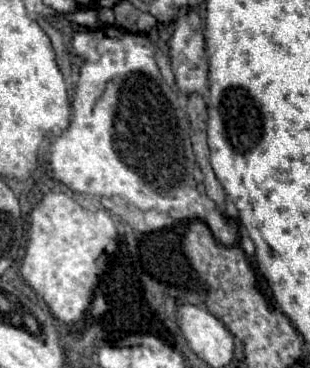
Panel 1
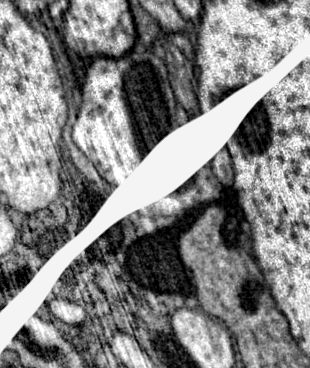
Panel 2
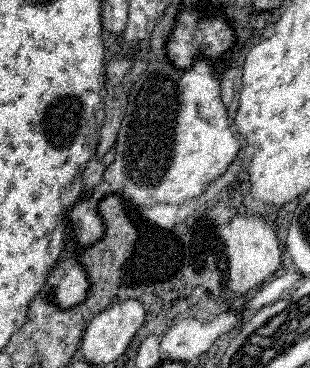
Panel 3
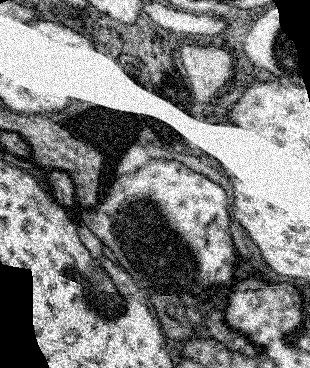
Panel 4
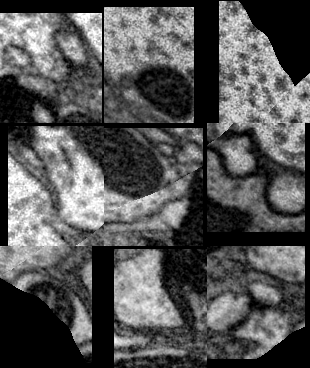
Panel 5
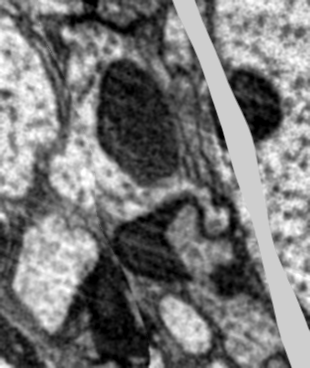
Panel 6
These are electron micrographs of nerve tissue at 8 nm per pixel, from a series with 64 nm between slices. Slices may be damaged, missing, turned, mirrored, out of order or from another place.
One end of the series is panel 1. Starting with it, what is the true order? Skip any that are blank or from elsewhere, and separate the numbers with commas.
1, 6, 5, 3, 4, 2

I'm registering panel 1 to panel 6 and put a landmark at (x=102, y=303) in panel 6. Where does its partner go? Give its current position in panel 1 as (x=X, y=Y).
(x=114, y=286)

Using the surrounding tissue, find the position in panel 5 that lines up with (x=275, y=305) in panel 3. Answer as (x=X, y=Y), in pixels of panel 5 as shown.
(x=153, y=352)

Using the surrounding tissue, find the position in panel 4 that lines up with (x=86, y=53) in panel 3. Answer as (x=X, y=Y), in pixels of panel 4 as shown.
(x=152, y=350)

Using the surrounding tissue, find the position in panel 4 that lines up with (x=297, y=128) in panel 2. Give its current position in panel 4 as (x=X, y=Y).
(x=60, y=311)

